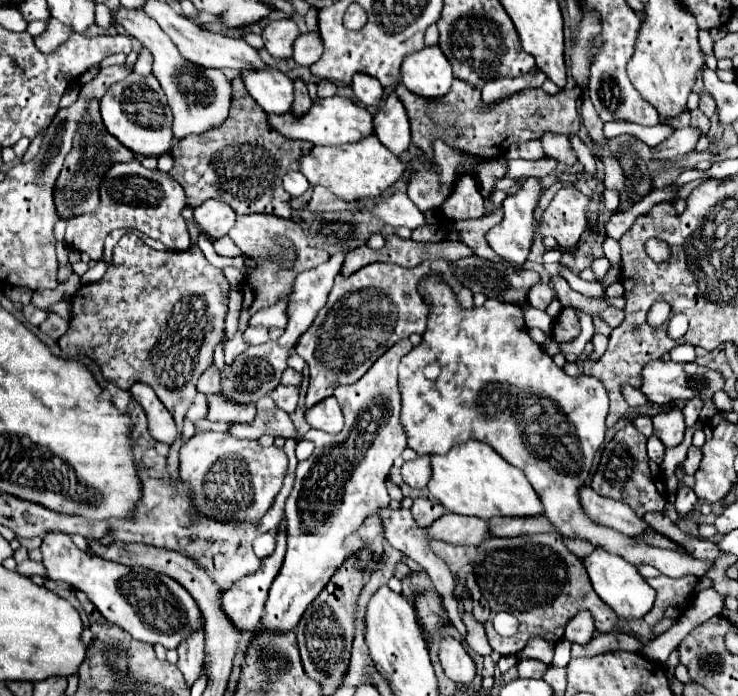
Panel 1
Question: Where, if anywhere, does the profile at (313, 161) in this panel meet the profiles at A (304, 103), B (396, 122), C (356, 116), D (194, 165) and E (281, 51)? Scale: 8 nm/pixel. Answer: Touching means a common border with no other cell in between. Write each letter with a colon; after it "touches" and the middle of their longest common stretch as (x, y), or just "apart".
A: apart
B: touches (386, 146)
C: touches (345, 144)
D: touches (304, 155)
E: apart

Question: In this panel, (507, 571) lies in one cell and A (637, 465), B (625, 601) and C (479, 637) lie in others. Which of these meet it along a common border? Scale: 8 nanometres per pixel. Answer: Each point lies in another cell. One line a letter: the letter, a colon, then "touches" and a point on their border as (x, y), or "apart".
A: apart
B: touches (596, 592)
C: touches (486, 637)

